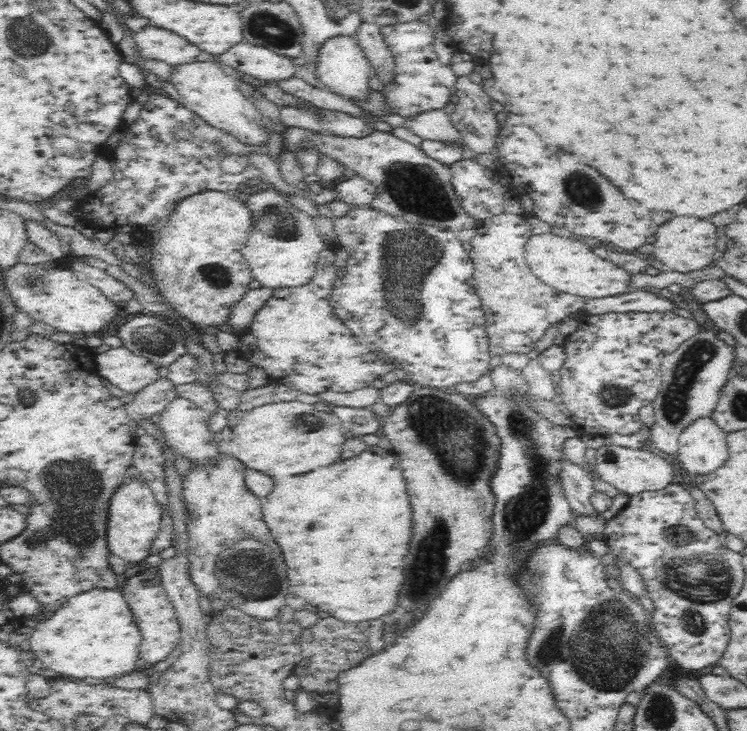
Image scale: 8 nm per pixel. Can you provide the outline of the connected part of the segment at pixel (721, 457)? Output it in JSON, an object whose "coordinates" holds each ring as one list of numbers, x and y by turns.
{"coordinates":[[700,418,687,426,678,440,676,460,686,481,714,474,728,460,727,434,712,421]]}

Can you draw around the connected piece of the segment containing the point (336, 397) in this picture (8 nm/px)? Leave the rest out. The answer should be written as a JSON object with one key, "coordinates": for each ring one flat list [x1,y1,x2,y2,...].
{"coordinates":[[375,384,350,392,324,391,319,394,319,399,320,404,324,406,348,406,349,408,366,409,379,402,380,393,379,384]]}

